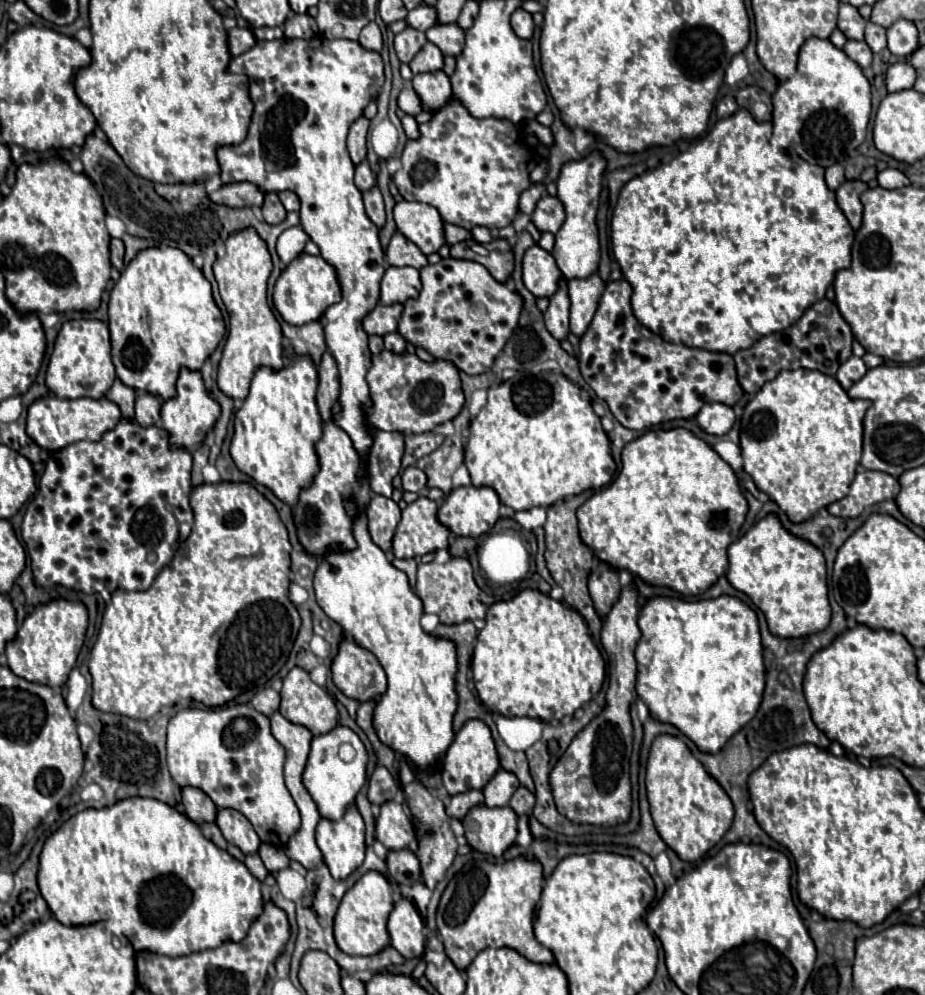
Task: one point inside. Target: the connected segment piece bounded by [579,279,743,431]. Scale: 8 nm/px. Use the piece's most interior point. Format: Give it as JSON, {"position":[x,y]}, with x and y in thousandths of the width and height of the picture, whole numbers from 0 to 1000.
{"position":[698,384]}

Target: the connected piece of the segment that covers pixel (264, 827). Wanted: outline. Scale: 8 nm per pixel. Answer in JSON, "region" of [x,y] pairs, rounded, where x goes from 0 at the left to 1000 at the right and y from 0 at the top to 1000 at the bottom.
{"region":[[[243,709],[232,713],[200,713],[191,717],[181,731],[181,771],[194,791],[213,791],[228,801],[235,813],[254,813],[263,817],[284,847],[308,851],[315,839],[325,831],[323,813],[306,785],[308,753],[293,737],[291,721],[276,717],[269,709]]]}

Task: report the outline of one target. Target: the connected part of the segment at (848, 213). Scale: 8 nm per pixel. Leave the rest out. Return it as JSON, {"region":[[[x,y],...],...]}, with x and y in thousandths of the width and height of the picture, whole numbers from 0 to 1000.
{"region":[[[914,182],[903,194],[905,194],[905,206],[911,212],[911,216],[916,218],[918,226],[926,232],[931,226],[931,214],[933,214],[933,206],[929,202],[929,196],[937,190],[937,186],[933,182]]]}

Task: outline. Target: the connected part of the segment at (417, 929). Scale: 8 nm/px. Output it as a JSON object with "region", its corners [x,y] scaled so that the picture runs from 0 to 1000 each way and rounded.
{"region":[[[431,904],[427,914],[421,920],[421,940],[423,950],[438,962],[449,964],[457,962],[459,956],[459,940],[457,940],[457,924],[442,904]]]}

